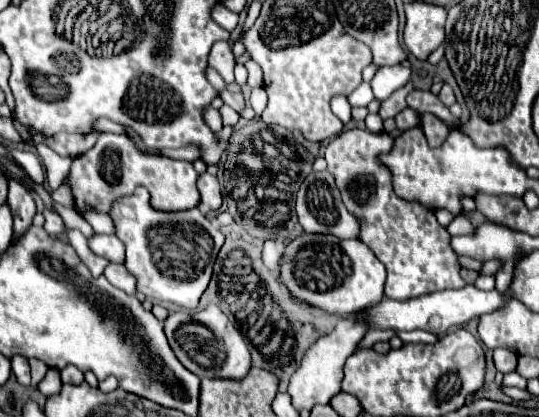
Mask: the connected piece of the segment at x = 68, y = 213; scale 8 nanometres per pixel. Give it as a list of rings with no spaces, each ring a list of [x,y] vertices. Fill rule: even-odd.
[[[53,204],[55,206],[55,210],[59,212],[59,216],[65,220],[65,226],[67,228],[79,228],[81,232],[83,232],[83,236],[93,236],[93,230],[83,222],[83,218],[79,218],[79,214],[73,210],[73,208],[65,208],[65,206],[61,206],[61,204]]]

